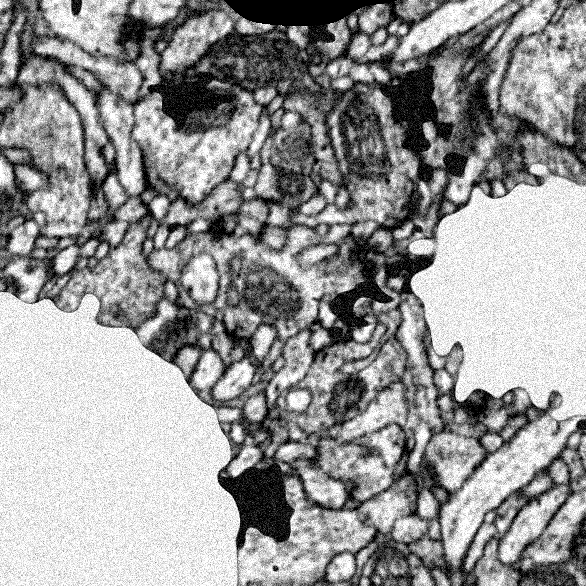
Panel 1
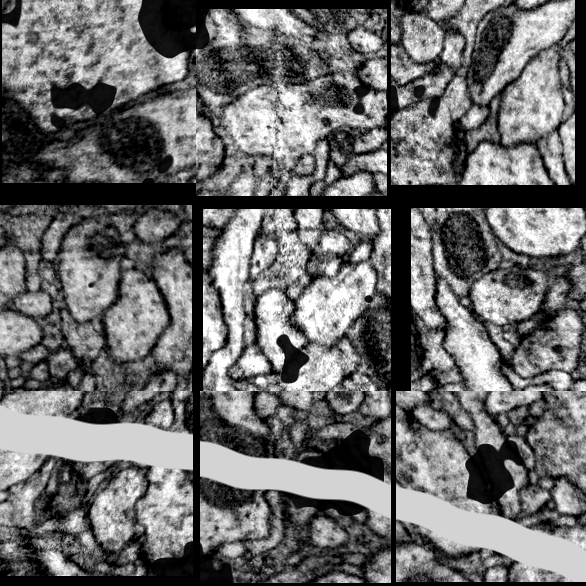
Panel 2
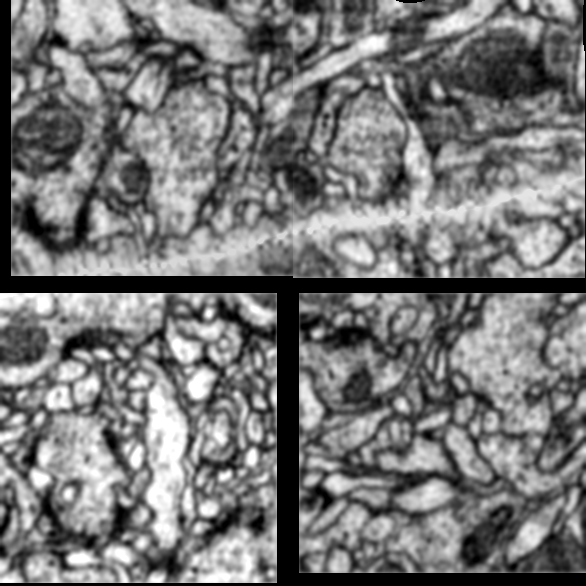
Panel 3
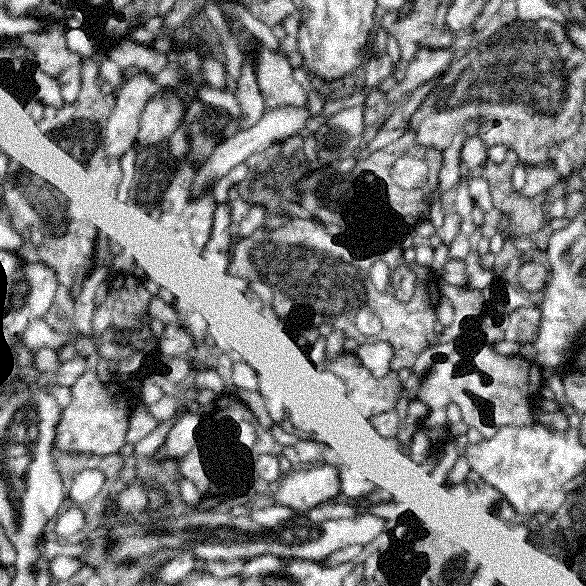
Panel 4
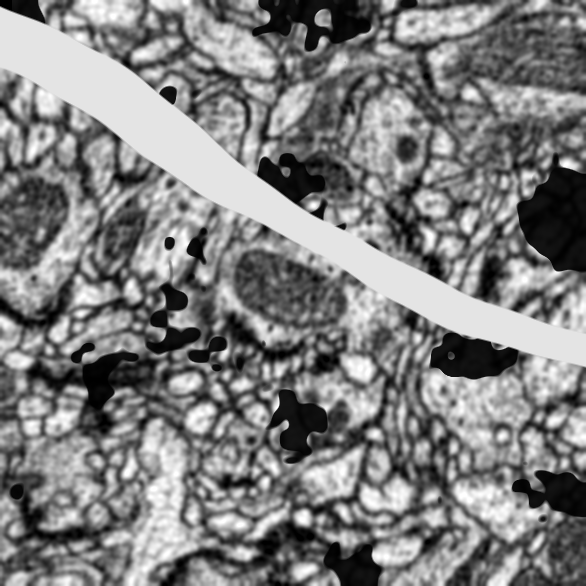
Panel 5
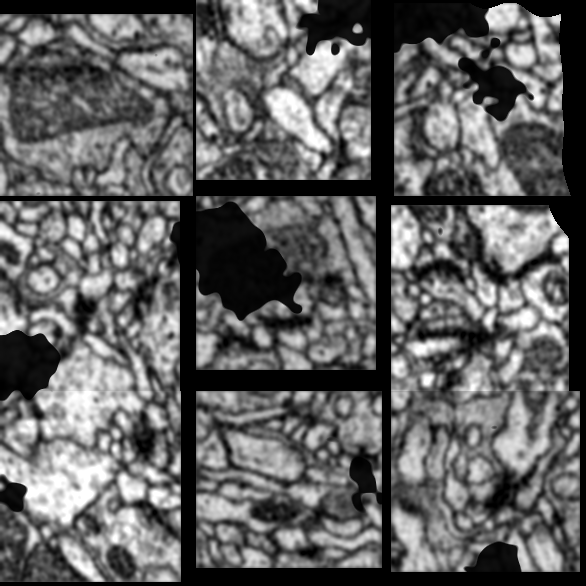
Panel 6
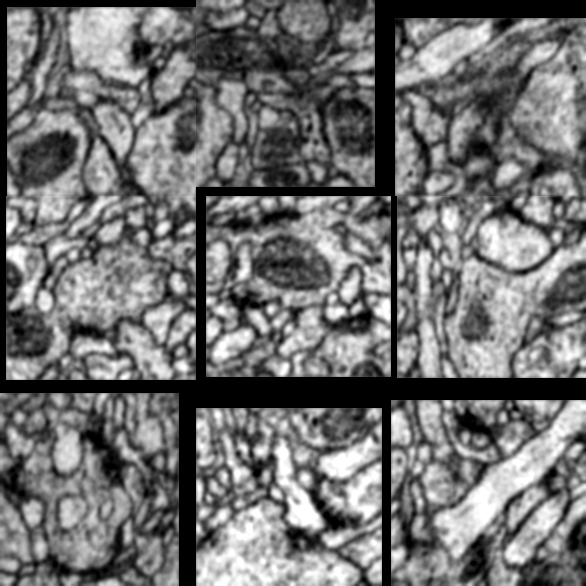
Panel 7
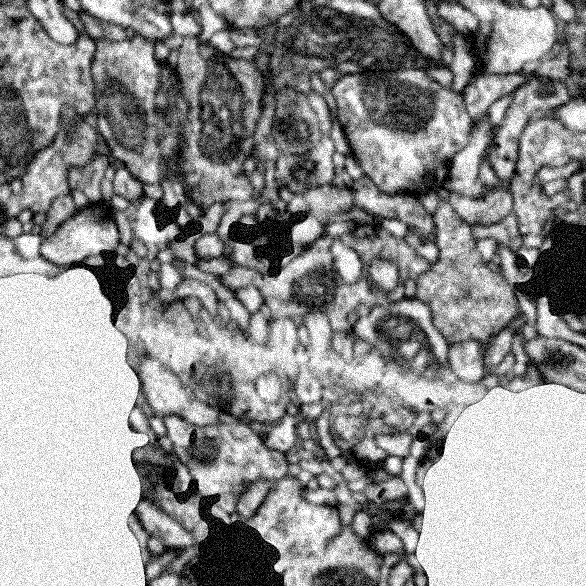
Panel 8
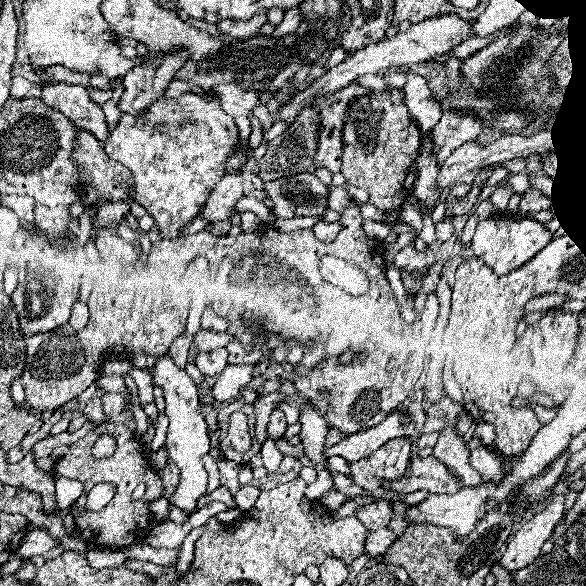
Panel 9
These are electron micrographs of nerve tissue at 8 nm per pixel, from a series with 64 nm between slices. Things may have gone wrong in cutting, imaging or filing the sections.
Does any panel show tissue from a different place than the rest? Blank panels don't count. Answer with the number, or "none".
2

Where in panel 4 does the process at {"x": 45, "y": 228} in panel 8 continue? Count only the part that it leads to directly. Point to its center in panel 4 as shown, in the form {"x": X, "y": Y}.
{"x": 527, "y": 217}

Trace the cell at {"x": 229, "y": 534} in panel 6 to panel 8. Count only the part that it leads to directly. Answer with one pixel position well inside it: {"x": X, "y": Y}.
{"x": 156, "y": 523}

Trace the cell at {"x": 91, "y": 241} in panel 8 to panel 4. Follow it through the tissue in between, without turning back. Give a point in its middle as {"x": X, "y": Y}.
{"x": 532, "y": 277}

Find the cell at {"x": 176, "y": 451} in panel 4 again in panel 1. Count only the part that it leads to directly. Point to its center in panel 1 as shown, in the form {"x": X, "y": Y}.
{"x": 239, "y": 377}

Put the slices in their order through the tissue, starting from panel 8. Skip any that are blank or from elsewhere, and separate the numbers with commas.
8, 1, 7, 9, 3, 5, 6, 4

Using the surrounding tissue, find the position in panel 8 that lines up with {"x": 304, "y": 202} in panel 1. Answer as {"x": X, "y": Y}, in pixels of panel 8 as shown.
{"x": 282, "y": 189}

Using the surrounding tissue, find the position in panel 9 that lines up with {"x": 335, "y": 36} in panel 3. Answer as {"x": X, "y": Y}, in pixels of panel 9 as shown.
{"x": 348, "y": 46}

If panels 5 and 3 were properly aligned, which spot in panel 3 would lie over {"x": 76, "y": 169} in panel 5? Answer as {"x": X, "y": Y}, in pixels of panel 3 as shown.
{"x": 90, "y": 103}

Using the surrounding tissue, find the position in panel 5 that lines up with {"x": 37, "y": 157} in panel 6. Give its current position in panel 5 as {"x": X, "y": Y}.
{"x": 579, "y": 109}

